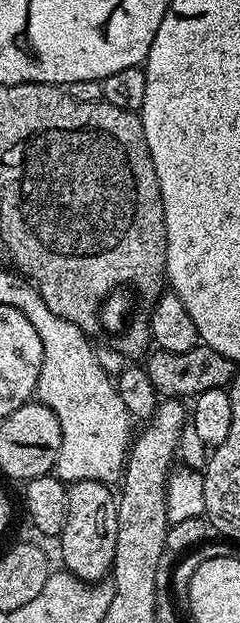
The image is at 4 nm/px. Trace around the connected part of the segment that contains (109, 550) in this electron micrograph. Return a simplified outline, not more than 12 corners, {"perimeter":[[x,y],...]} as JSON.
{"perimeter":[[111,485],[66,489],[62,564],[102,582],[116,554],[118,502]]}

